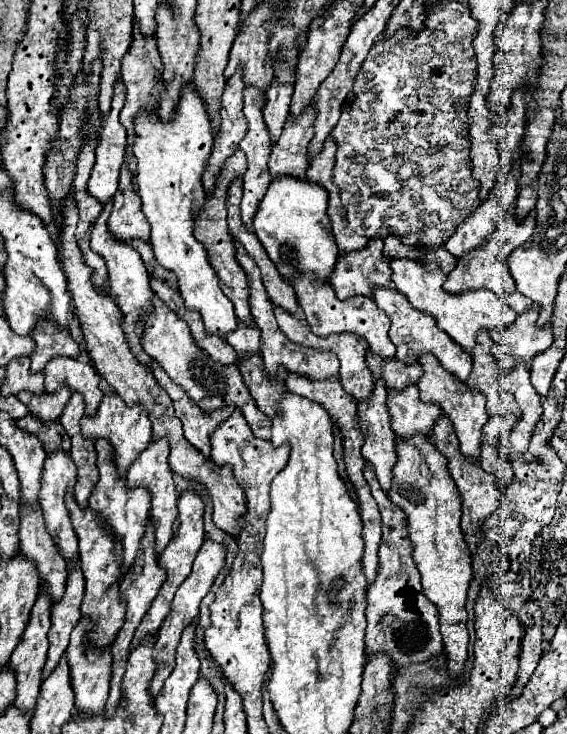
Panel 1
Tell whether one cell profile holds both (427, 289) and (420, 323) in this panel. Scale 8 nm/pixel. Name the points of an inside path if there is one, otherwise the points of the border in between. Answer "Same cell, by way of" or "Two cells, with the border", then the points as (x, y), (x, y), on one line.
Two cells, with the border (394, 288), (397, 288), (397, 291), (400, 291), (404, 298), (418, 312), (426, 313), (428, 316), (433, 317), (437, 327), (447, 333), (455, 343)

